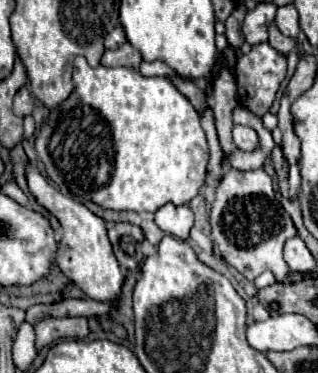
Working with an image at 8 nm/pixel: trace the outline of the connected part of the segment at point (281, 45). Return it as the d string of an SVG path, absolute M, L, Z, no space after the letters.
M271 23L271 25L269 25L269 45L271 45L275 51L279 51L281 55L289 55L289 53L295 49L295 39L285 37L285 35L277 29L277 25Z

